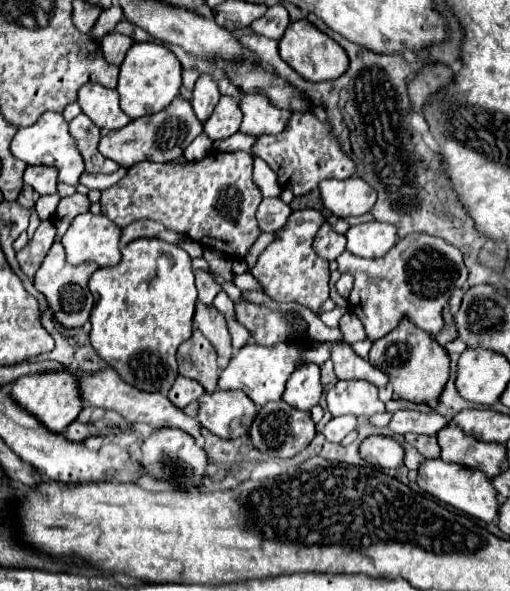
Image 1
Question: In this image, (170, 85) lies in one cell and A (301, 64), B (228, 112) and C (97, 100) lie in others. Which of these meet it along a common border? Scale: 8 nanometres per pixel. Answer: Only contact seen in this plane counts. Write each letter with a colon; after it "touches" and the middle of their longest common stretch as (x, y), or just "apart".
A: apart
B: apart
C: touches (120, 105)

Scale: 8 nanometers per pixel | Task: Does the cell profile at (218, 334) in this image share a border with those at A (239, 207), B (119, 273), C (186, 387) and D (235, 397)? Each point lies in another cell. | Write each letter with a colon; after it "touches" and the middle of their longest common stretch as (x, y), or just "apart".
A: apart
B: touches (193, 314)
C: apart
D: apart

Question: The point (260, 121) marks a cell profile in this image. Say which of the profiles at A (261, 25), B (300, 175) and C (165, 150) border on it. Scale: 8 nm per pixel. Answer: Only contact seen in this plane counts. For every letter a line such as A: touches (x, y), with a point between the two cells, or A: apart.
A: apart
B: touches (279, 132)
C: apart

